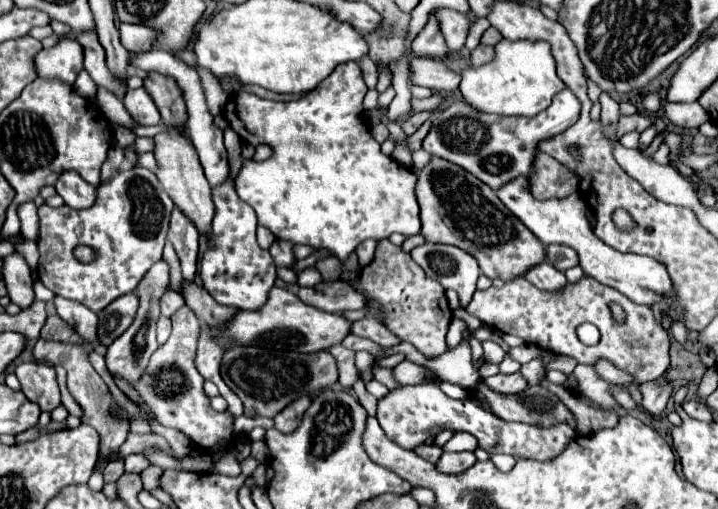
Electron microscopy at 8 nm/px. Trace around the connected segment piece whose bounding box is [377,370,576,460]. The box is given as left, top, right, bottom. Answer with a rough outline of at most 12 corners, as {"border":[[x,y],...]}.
{"border":[[435,370],[379,400],[389,440],[413,450],[443,430],[479,448],[551,460],[576,432],[505,422],[453,400]]}

